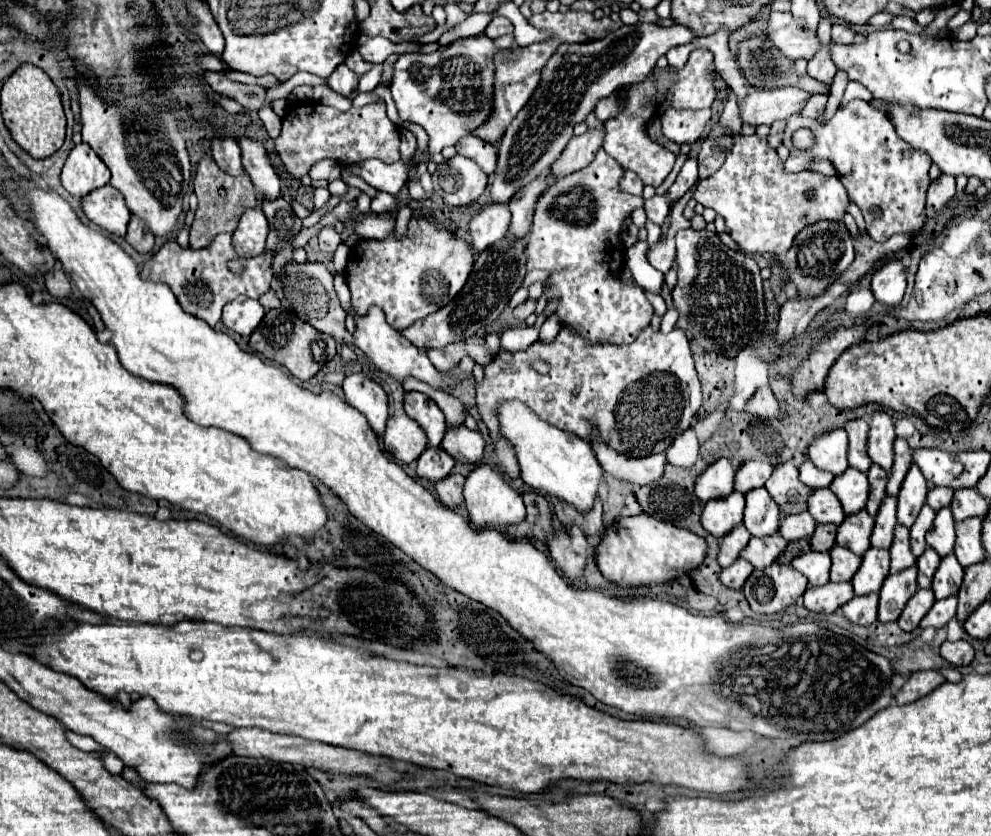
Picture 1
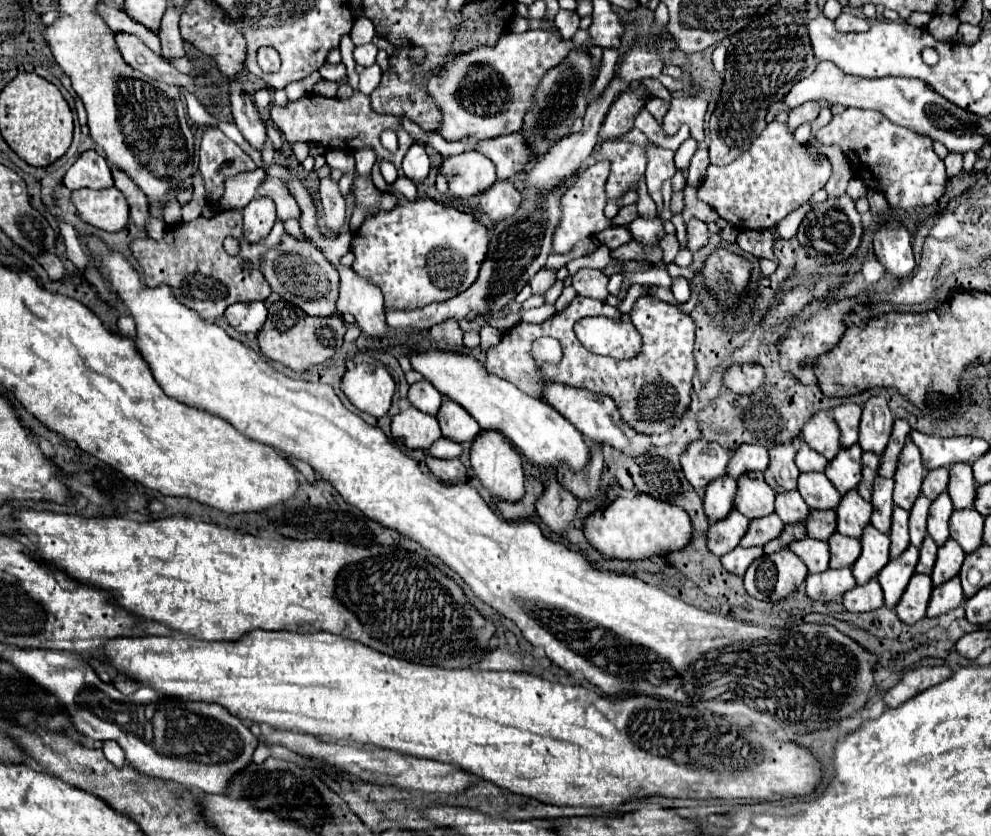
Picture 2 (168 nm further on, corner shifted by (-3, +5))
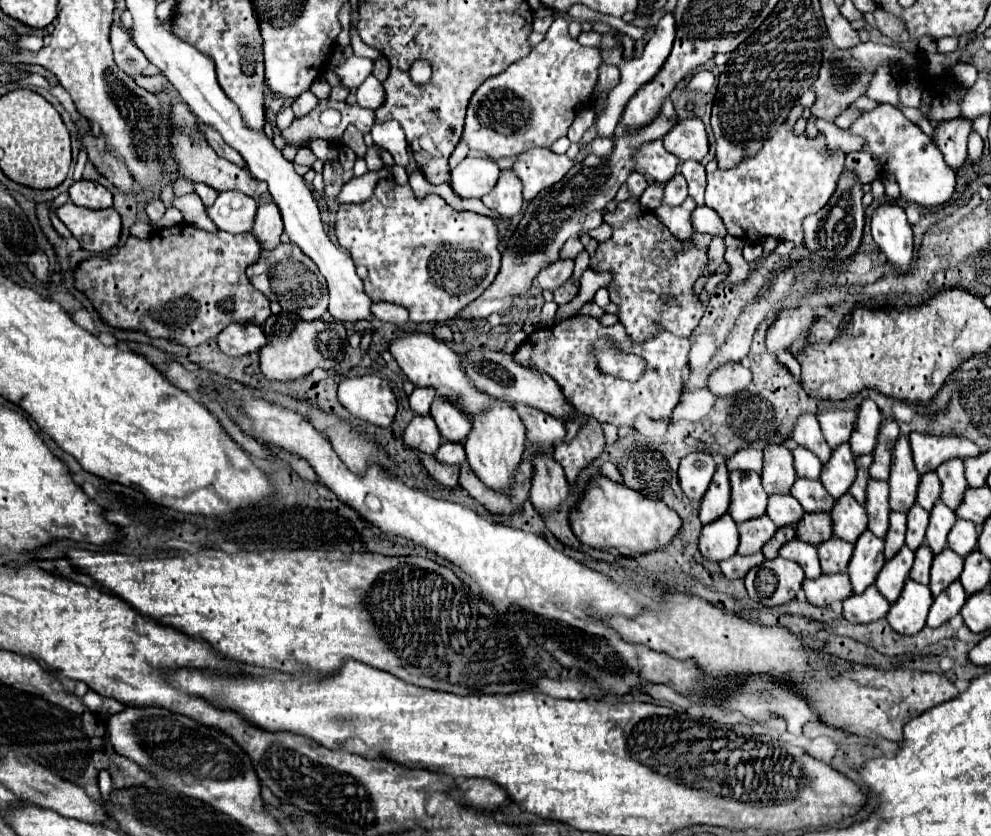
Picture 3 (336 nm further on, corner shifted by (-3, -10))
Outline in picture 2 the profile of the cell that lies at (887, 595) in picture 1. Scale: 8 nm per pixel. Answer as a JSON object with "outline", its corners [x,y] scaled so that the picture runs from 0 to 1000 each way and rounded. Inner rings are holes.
{"outline":[[[921,652],[915,654],[915,659],[909,661],[909,666],[897,671],[885,688],[891,709],[893,709],[893,724],[897,728],[901,728],[905,724],[905,719],[909,717],[909,712],[915,705],[915,697],[919,695],[919,690],[923,688],[923,676],[927,671],[927,657],[923,657]]]}

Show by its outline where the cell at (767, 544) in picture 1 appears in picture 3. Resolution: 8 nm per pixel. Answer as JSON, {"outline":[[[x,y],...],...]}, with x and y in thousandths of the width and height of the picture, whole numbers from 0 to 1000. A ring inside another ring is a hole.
{"outline":[[[774,615],[762,620],[762,622],[752,622],[750,627],[744,627],[746,639],[748,639],[748,651],[746,651],[746,663],[762,663],[770,656],[770,651],[782,639],[782,627],[778,627],[778,620]]]}

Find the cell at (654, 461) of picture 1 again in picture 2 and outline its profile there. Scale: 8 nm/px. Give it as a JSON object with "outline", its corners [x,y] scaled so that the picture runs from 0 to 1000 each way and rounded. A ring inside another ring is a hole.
{"outline":[[[550,458],[548,472],[554,480],[554,484],[558,489],[562,489],[570,501],[574,501],[590,520],[590,525],[598,532],[617,532],[619,537],[629,539],[635,547],[645,547],[659,537],[655,520],[641,518],[637,511],[627,506],[621,482],[610,472],[602,472],[592,465],[580,465],[580,463],[572,463],[572,461],[564,461],[564,458]]]}

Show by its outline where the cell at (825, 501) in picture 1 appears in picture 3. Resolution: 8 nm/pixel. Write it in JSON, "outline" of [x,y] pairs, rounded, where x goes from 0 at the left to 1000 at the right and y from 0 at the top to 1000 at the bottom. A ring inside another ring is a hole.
{"outline":[[[814,572],[802,574],[802,579],[798,581],[798,593],[806,598],[812,612],[837,612],[843,600],[826,574],[814,574]]]}

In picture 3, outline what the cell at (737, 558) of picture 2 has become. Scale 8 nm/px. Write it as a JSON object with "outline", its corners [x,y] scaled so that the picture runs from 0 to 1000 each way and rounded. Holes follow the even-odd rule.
{"outline":[[[764,660],[762,665],[738,665],[730,672],[726,672],[730,687],[736,691],[736,694],[742,694],[742,691],[752,691],[752,687],[760,679],[760,677],[766,677],[768,672],[772,670],[772,665],[768,660]]]}

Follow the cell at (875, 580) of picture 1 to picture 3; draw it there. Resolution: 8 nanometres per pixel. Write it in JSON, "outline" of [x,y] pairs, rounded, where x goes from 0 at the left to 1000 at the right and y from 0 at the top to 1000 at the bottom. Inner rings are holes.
{"outline":[[[873,634],[863,648],[861,667],[855,677],[855,687],[861,699],[863,711],[871,711],[875,701],[879,701],[893,675],[891,665],[891,646],[885,644],[879,634]]]}

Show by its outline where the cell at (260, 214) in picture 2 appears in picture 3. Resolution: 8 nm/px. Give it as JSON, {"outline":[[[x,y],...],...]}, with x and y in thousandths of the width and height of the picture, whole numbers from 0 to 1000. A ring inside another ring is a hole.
{"outline":[[[269,242],[259,249],[259,258],[253,278],[265,297],[273,299],[282,292],[282,282],[286,280],[286,263],[282,258],[282,249],[277,242]]]}

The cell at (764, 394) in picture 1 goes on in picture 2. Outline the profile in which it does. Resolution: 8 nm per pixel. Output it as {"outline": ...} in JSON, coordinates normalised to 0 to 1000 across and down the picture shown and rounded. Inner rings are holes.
{"outline":[[[738,437],[730,456],[740,470],[758,472],[772,463],[772,446],[768,437]]]}

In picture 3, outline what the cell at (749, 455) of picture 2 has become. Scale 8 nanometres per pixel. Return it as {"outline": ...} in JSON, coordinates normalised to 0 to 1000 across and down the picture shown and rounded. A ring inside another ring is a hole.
{"outline":[[[752,536],[742,541],[742,545],[738,545],[734,550],[734,562],[748,562],[748,565],[766,565],[768,567],[768,557],[770,557],[770,541],[762,538],[762,536]]]}

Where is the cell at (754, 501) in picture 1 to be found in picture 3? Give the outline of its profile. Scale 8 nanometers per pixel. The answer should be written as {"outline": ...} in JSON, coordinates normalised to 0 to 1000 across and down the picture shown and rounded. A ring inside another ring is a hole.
{"outline":[[[736,565],[738,603],[736,615],[742,624],[752,624],[772,615],[774,589],[764,565]]]}

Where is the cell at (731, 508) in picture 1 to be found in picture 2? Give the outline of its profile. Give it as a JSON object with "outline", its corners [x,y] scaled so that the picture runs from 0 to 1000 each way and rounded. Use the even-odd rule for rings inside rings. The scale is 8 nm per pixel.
{"outline":[[[736,568],[721,573],[713,580],[709,604],[711,604],[711,616],[715,618],[715,626],[728,623],[738,614],[742,590],[744,590],[744,575],[740,575]]]}

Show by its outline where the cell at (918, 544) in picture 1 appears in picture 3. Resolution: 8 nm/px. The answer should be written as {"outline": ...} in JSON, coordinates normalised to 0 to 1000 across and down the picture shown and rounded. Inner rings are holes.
{"outline":[[[921,603],[919,610],[915,612],[915,644],[913,644],[913,651],[919,658],[925,658],[927,651],[933,646],[935,627],[937,627],[937,612],[927,603]]]}

